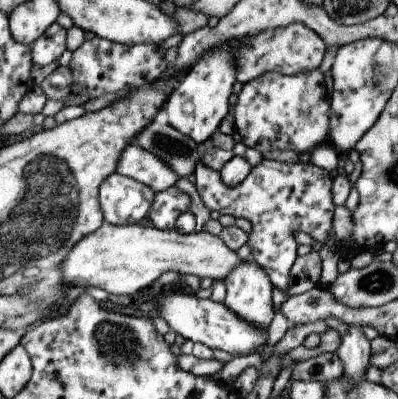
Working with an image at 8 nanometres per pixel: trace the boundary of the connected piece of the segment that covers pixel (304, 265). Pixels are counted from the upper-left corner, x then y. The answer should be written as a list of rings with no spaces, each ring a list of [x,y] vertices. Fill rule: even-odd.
[[[310,251],[303,256],[296,256],[288,273],[286,296],[299,295],[316,287],[320,271],[321,262],[317,252]]]

